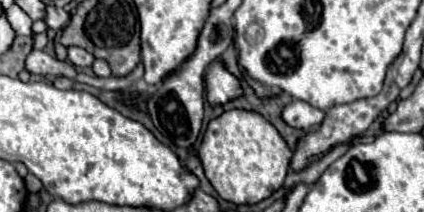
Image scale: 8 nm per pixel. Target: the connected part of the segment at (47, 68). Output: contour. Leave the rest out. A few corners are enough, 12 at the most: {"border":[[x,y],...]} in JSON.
{"border":[[32,50],[26,70],[40,76],[76,78],[72,64],[44,50]]}

